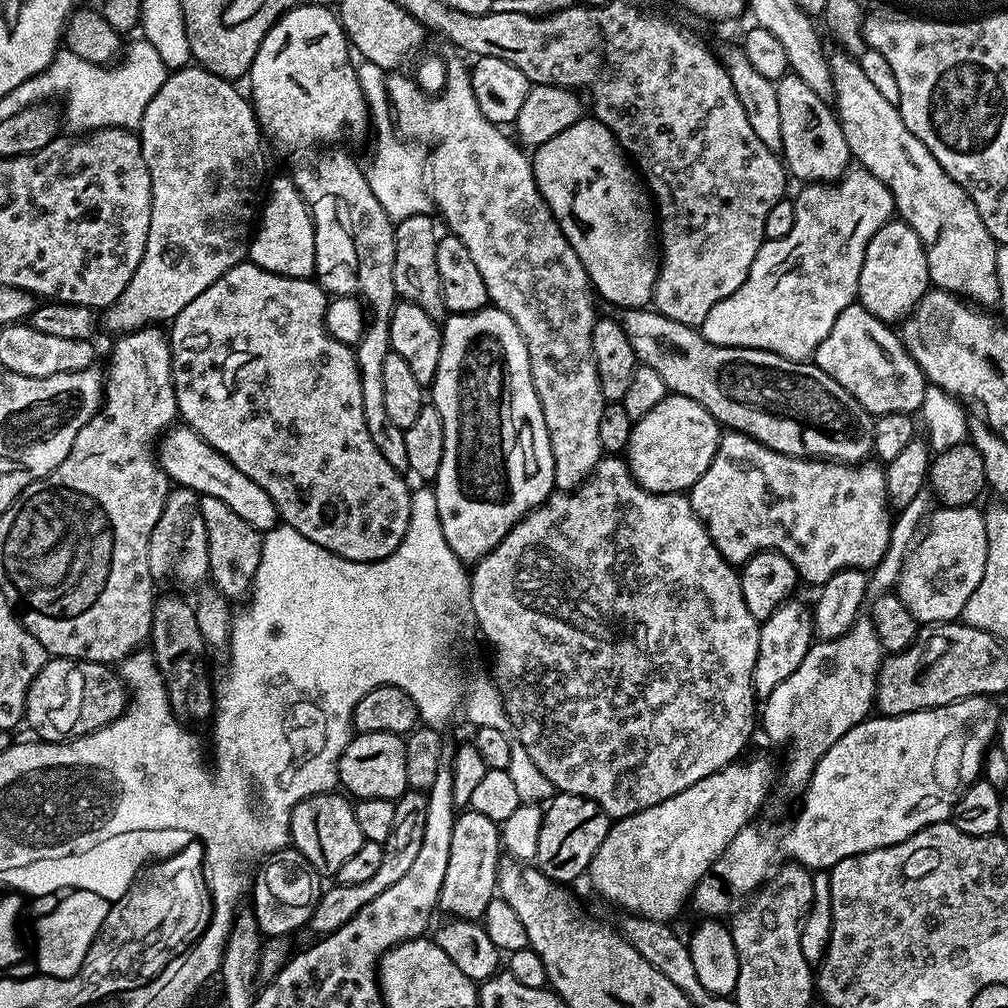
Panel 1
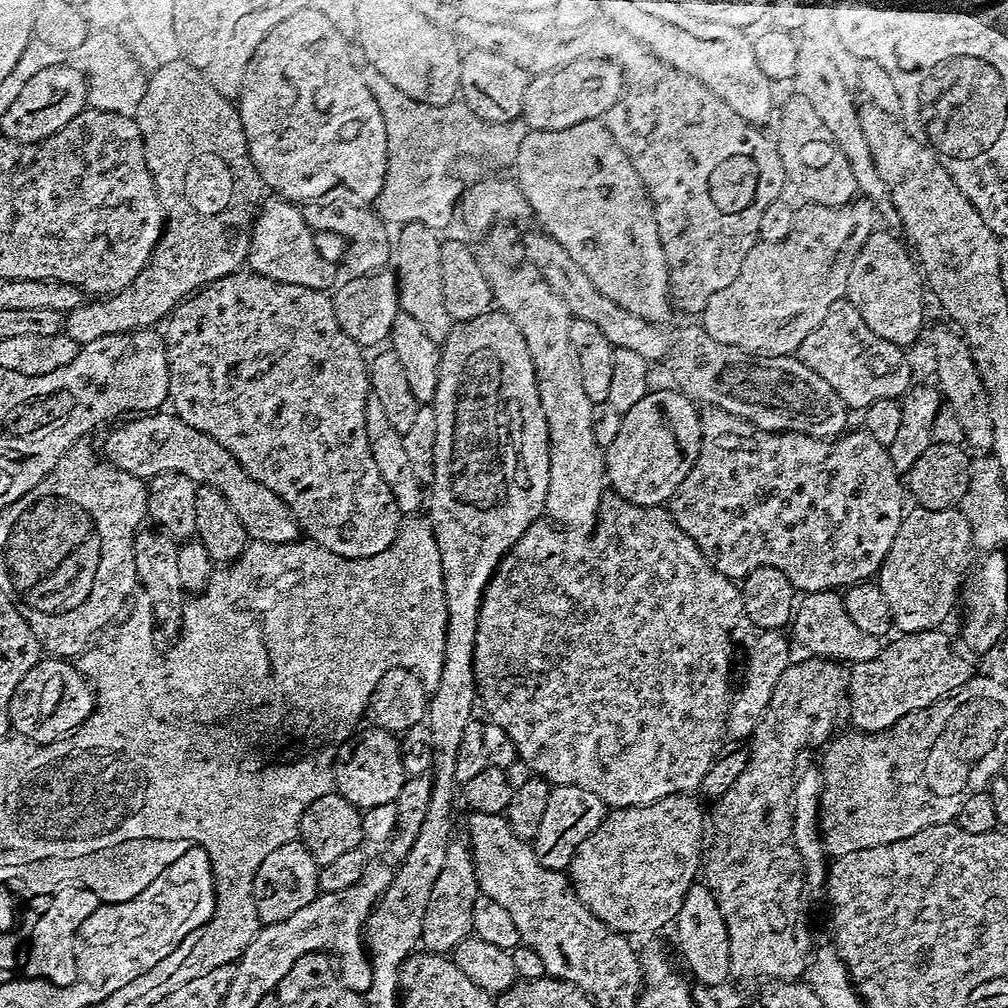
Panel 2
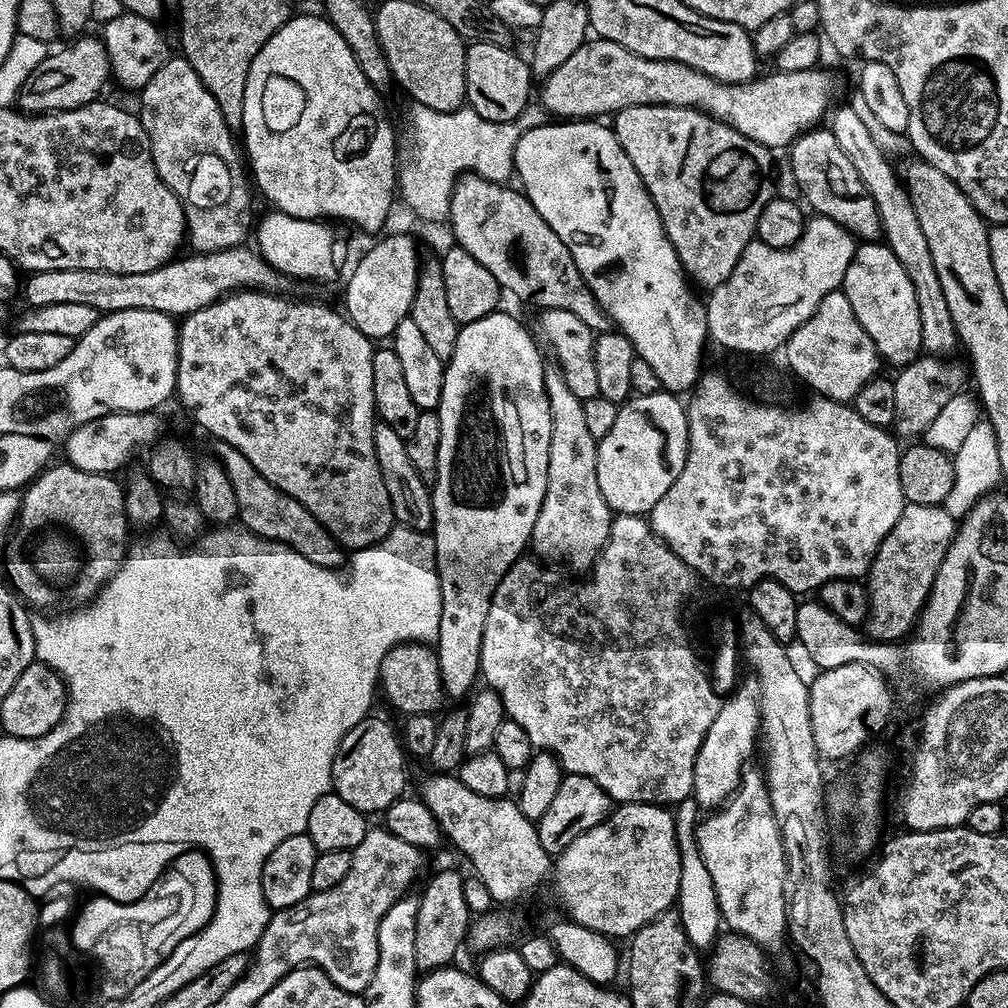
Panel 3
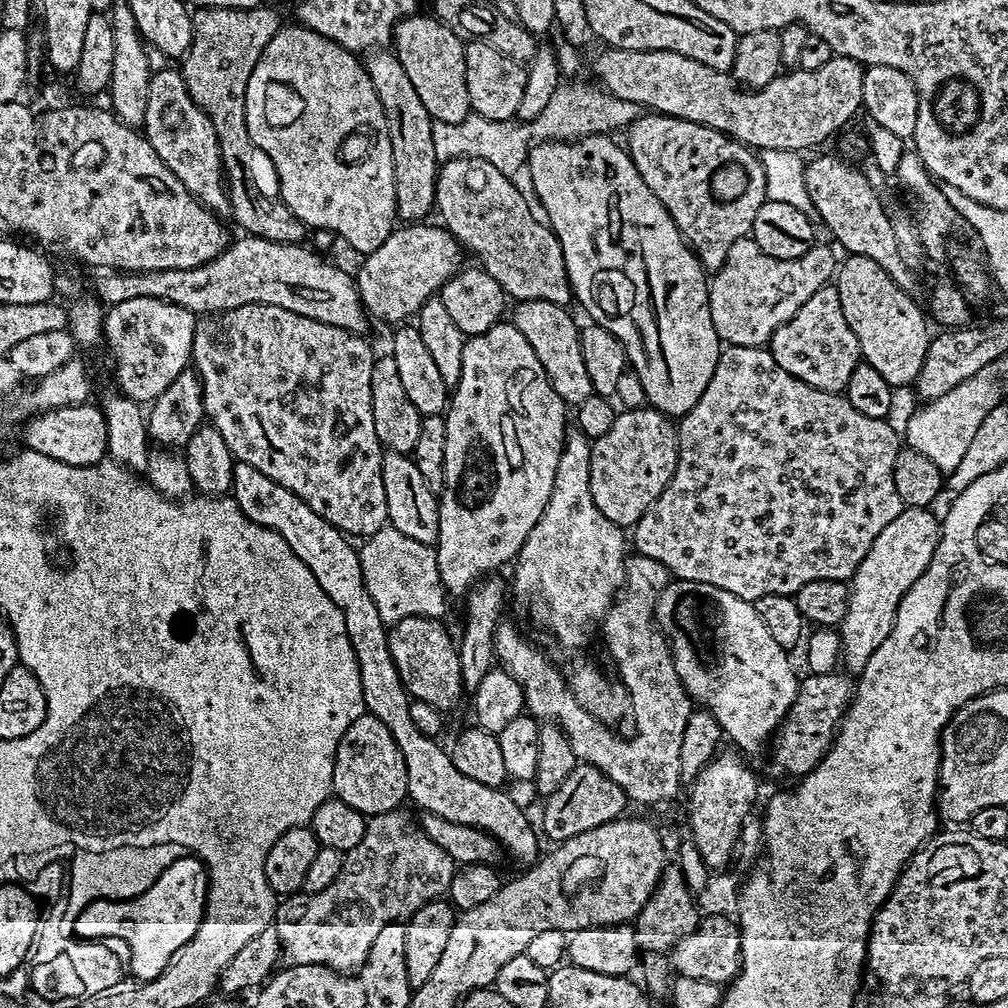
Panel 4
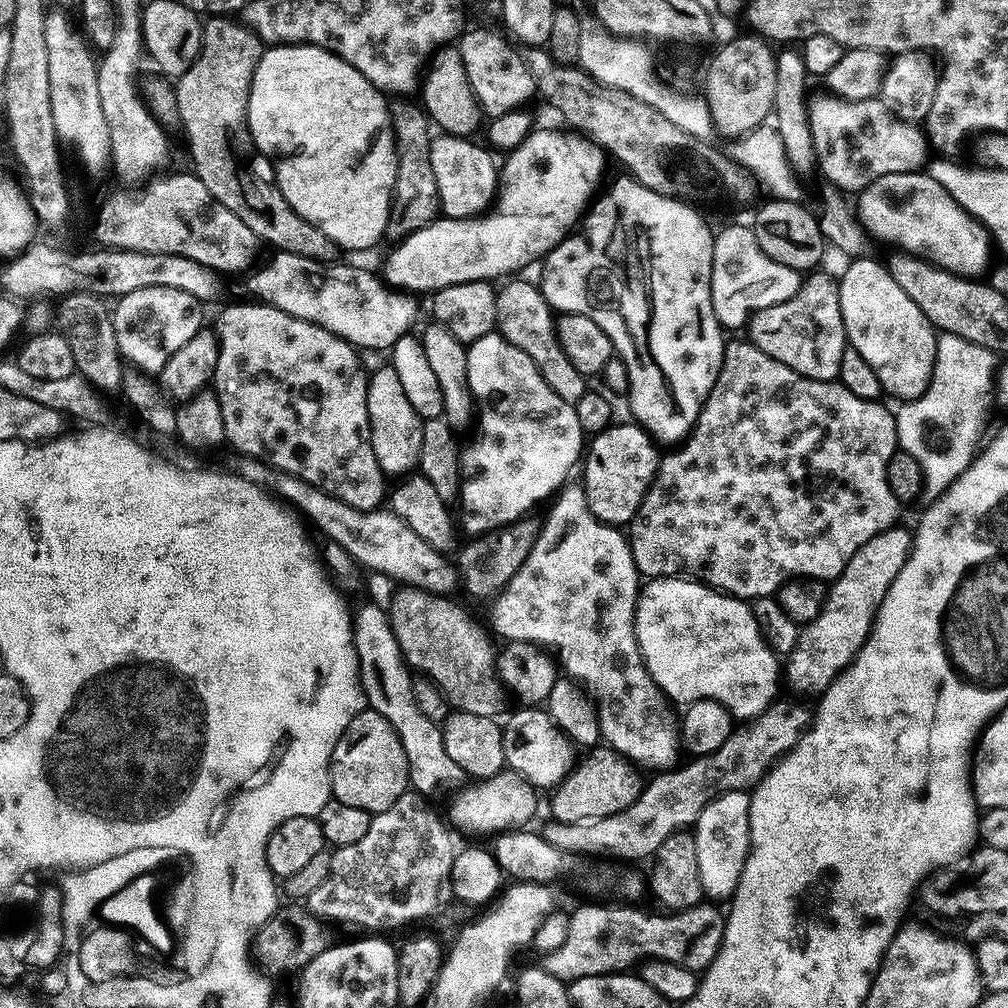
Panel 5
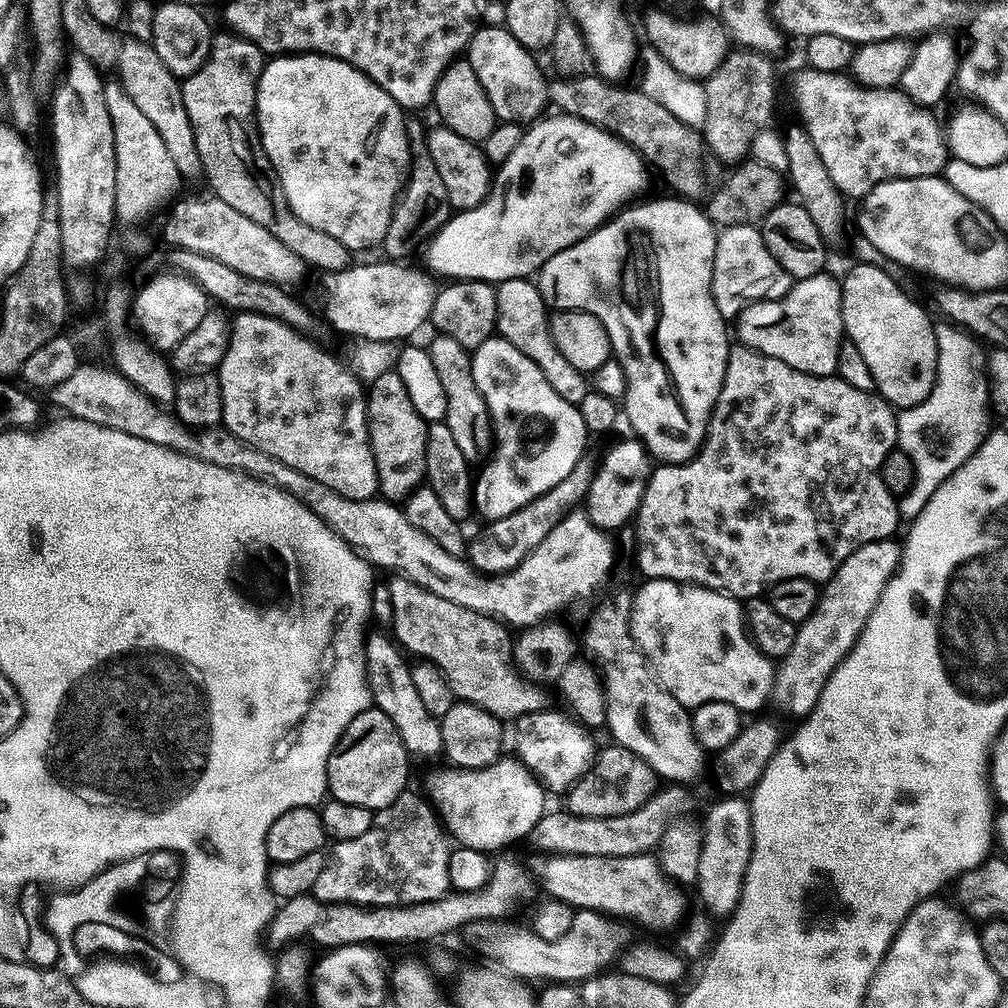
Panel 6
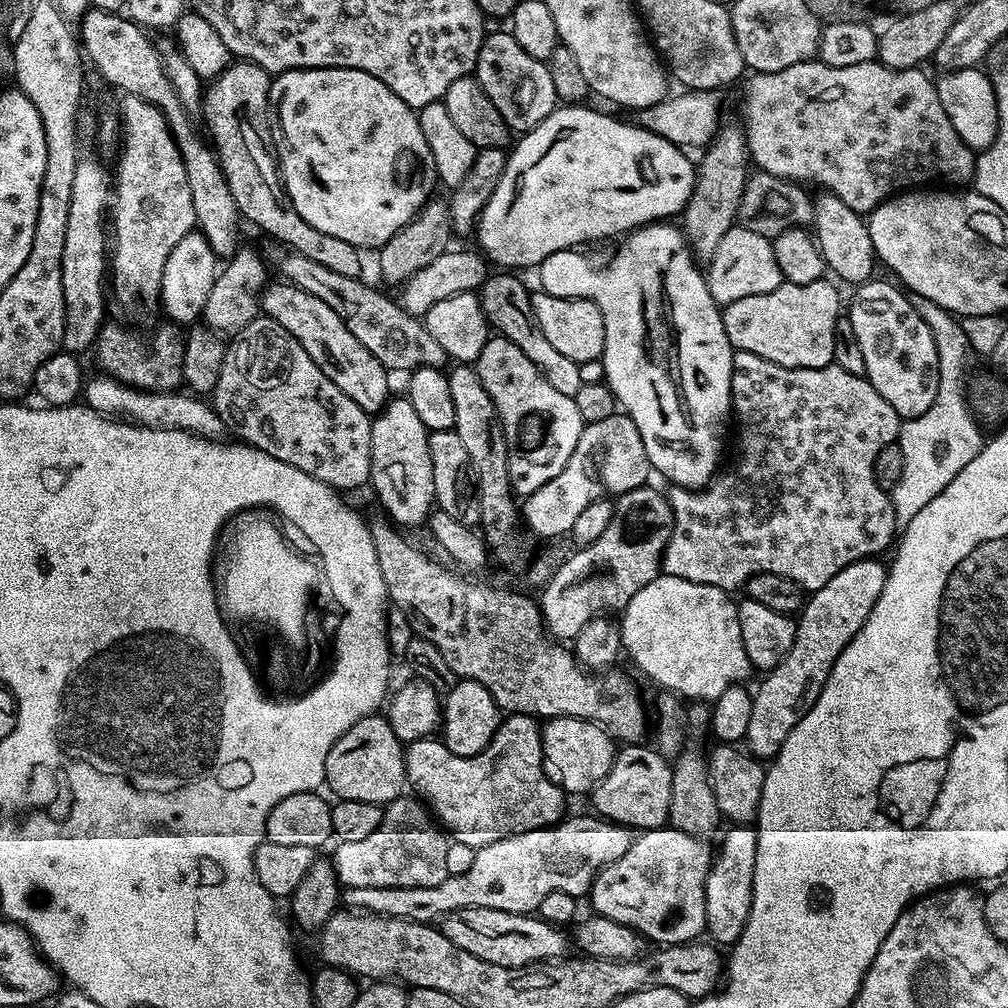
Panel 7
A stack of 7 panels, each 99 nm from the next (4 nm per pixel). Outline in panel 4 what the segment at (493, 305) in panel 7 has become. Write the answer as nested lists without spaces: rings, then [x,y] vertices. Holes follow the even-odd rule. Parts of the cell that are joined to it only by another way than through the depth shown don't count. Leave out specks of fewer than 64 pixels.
[[[522,300],[515,307],[512,316],[510,312],[510,322],[520,331],[522,338],[526,338],[526,342],[530,342],[530,350],[534,350],[534,354],[538,354],[538,362],[542,362],[542,370],[546,374],[554,394],[558,394],[558,398],[562,398],[565,405],[568,406],[581,404],[584,399],[594,395],[590,374],[586,374],[586,366],[582,362],[578,324],[575,319],[572,321],[571,314],[567,312],[569,309],[563,304],[555,304],[549,300]]]

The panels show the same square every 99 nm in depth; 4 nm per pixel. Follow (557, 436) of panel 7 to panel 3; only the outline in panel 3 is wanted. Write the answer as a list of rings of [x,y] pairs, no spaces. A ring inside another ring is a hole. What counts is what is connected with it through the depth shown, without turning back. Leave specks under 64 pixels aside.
[[[504,310],[494,311],[486,318],[478,318],[478,322],[463,325],[456,339],[454,354],[446,362],[442,398],[438,409],[442,426],[442,442],[438,446],[436,483],[431,485],[430,491],[432,493],[431,531],[434,533],[436,542],[436,572],[440,576],[440,589],[442,590],[442,622],[438,622],[438,638],[434,641],[434,651],[438,658],[444,695],[449,701],[456,700],[452,702],[463,701],[473,691],[472,683],[480,676],[482,630],[486,626],[486,614],[490,614],[492,595],[498,582],[502,582],[506,570],[510,570],[512,563],[525,555],[532,539],[534,522],[538,522],[538,510],[542,510],[542,498],[546,494],[546,474],[548,473],[550,434],[552,433],[550,402],[544,385],[545,367],[546,361],[540,357],[540,352],[536,349],[531,334],[514,317],[507,316]]]

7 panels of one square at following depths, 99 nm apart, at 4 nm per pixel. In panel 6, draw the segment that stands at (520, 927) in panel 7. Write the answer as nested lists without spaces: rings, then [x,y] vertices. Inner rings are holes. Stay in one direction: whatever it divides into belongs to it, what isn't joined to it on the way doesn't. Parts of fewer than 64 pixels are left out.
[[[581,908],[574,914],[574,926],[562,934],[557,940],[547,940],[538,933],[532,931],[531,927],[519,928],[516,924],[504,924],[508,922],[497,922],[496,920],[475,920],[472,924],[465,924],[462,935],[477,948],[484,956],[489,956],[493,965],[499,966],[509,976],[519,976],[525,982],[532,980],[548,980],[544,982],[587,982],[594,976],[601,975],[609,967],[608,963],[624,948],[623,923],[617,922],[613,917],[604,915],[603,912],[595,912],[589,908]]]

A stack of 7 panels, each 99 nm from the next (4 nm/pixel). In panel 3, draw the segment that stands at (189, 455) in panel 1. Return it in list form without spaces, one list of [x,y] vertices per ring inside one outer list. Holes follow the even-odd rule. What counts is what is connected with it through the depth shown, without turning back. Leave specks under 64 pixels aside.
[[[155,411],[115,412],[78,426],[62,445],[62,452],[68,455],[65,456],[67,463],[90,474],[107,476],[119,473],[119,468],[130,463],[135,458],[136,452],[143,453],[161,443],[163,436],[160,435],[164,432],[164,424],[156,415]],[[215,441],[212,447],[214,447],[213,455],[224,465],[231,486],[234,487],[235,497],[238,499],[240,508],[238,518],[247,531],[256,536],[266,537],[267,540],[286,544],[296,553],[302,554],[304,558],[323,568],[337,569],[343,565],[343,549],[300,502],[290,498],[284,491],[278,490],[272,483],[267,482],[266,478],[254,469],[250,460],[229,443]]]

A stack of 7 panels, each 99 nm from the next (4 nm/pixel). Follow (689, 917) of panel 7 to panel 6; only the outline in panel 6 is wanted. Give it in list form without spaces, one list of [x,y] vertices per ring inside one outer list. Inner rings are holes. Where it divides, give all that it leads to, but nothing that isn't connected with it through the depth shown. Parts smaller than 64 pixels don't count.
[[[553,855],[544,862],[548,868],[539,876],[539,879],[548,891],[545,893],[551,899],[564,900],[577,910],[589,908],[624,922],[633,920],[644,928],[674,927],[675,929],[685,919],[684,911],[688,908],[688,900],[683,892],[685,889],[664,872],[655,855]]]

